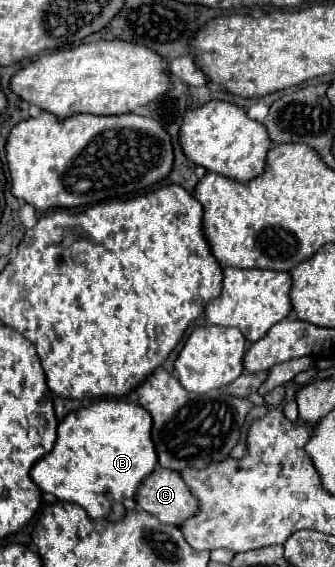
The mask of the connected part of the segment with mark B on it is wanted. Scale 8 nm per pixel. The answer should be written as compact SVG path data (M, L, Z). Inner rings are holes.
M102 399L72 411L58 425L56 449L32 467L34 483L42 491L56 495L58 501L80 505L90 519L104 519L114 503L136 499L144 479L158 467L150 429L150 413L138 403L124 399Z

